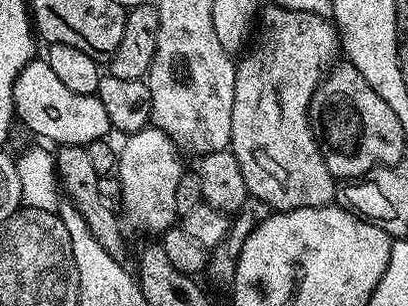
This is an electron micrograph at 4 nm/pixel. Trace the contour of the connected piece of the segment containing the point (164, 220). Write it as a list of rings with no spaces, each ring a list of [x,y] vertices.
[[[146,127],[137,133],[130,133],[124,138],[125,146],[120,146],[115,175],[121,181],[121,201],[125,209],[145,229],[156,235],[164,234],[166,229],[174,228],[179,214],[175,207],[175,190],[179,187],[179,179],[183,176],[181,169],[182,150],[176,141],[171,140],[163,130]]]

